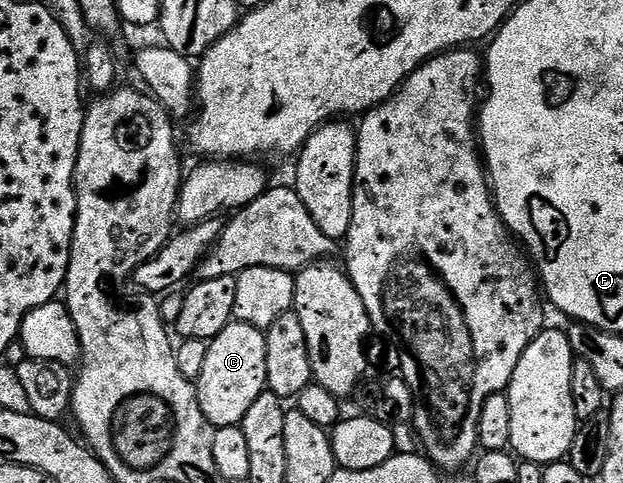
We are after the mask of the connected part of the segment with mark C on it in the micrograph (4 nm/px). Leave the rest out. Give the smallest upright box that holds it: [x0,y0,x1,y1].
[194,322,268,429]

